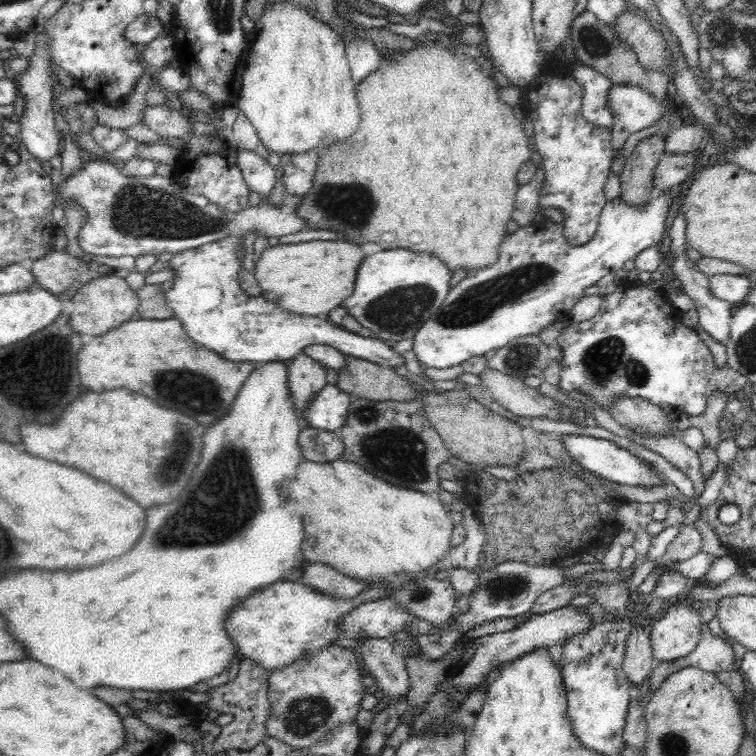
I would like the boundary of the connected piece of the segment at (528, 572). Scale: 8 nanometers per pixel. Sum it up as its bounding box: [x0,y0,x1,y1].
[414,561,605,660]

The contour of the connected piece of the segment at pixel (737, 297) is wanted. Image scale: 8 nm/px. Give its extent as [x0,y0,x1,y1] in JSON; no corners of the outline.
[709,274,752,304]

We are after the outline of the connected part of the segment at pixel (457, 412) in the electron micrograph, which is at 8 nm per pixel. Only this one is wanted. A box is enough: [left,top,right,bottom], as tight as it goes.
[423,388,524,466]

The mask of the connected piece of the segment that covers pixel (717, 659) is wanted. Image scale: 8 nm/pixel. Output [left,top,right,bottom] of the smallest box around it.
[649,623,739,693]

